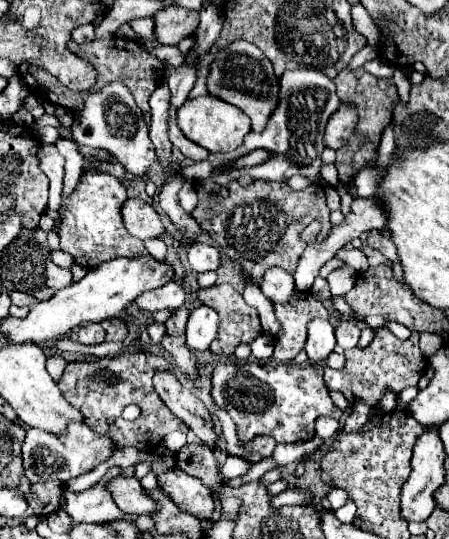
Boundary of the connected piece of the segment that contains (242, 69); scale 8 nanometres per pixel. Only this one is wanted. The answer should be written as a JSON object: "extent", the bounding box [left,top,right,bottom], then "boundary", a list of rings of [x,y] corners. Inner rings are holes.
{"extent":[208,41,280,133],"boundary":[[[236,41],[236,43],[230,43],[226,49],[222,49],[216,61],[210,65],[208,91],[210,95],[224,99],[226,103],[232,103],[238,109],[242,109],[252,119],[252,131],[260,133],[264,131],[272,111],[276,111],[280,81],[274,75],[272,63],[256,45],[248,41]]]}

